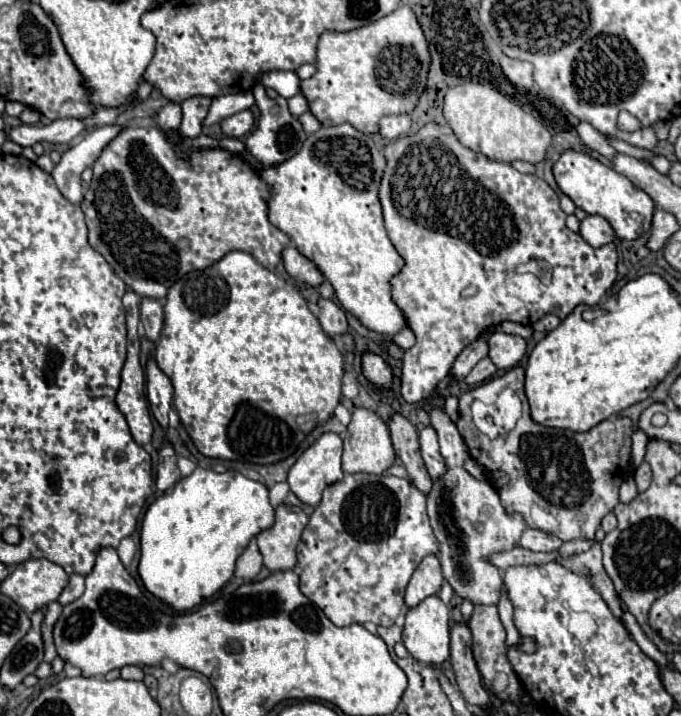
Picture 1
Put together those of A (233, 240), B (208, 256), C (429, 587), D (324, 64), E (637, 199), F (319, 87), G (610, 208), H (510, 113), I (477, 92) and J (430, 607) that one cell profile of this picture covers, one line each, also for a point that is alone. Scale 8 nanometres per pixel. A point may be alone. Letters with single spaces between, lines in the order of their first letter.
A B
C
D F
E G
H I
J

